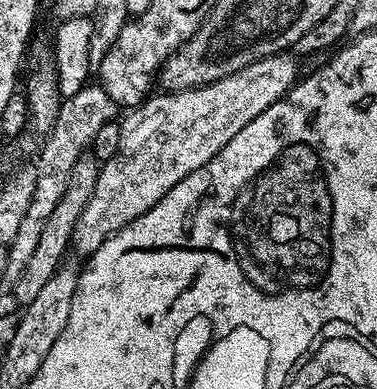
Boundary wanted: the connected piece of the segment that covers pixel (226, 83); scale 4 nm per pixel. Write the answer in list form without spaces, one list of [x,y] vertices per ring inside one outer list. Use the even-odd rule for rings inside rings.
[[[282,53],[259,59],[213,84],[201,87],[195,93],[200,104],[194,111],[167,111],[167,103],[155,103],[150,96],[139,107],[132,108],[120,122],[115,154],[102,162],[90,201],[72,229],[71,248],[78,253],[86,252],[89,256],[95,254],[99,245],[106,243],[116,231],[122,231],[132,219],[138,219],[147,209],[153,208],[183,177],[213,159],[219,149],[227,145],[259,113],[265,112],[271,104],[280,102],[296,79],[292,59]],[[212,100],[218,103],[214,108],[209,104]]]

